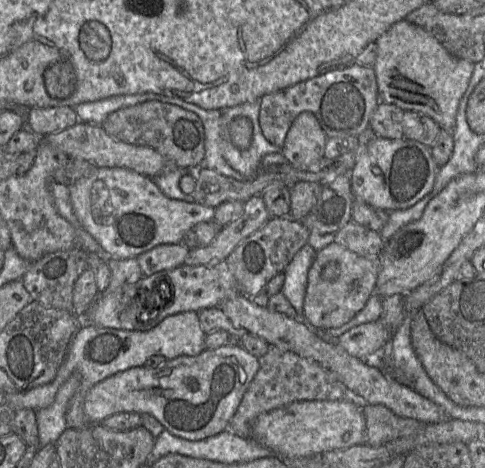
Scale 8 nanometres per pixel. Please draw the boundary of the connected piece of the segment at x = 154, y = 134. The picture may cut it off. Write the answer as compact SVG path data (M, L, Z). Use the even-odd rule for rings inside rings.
M155 100L142 102L112 112L101 126L112 138L153 148L172 167L195 170L203 166L205 156L203 123L197 114L179 106Z

